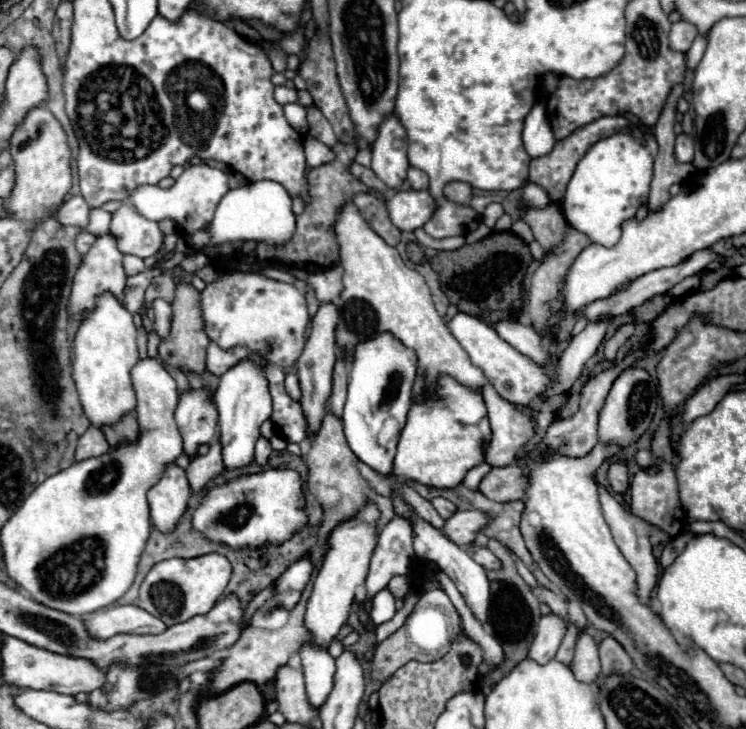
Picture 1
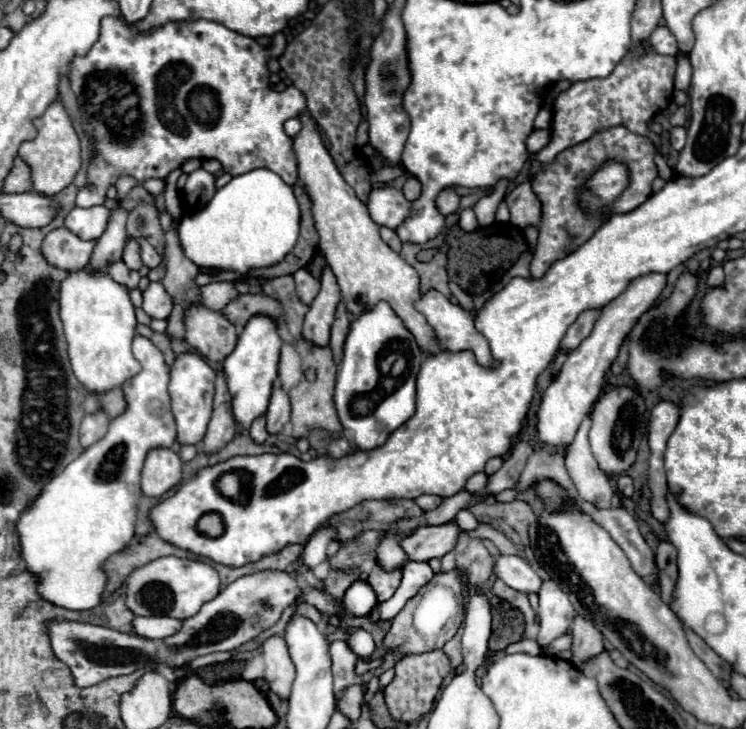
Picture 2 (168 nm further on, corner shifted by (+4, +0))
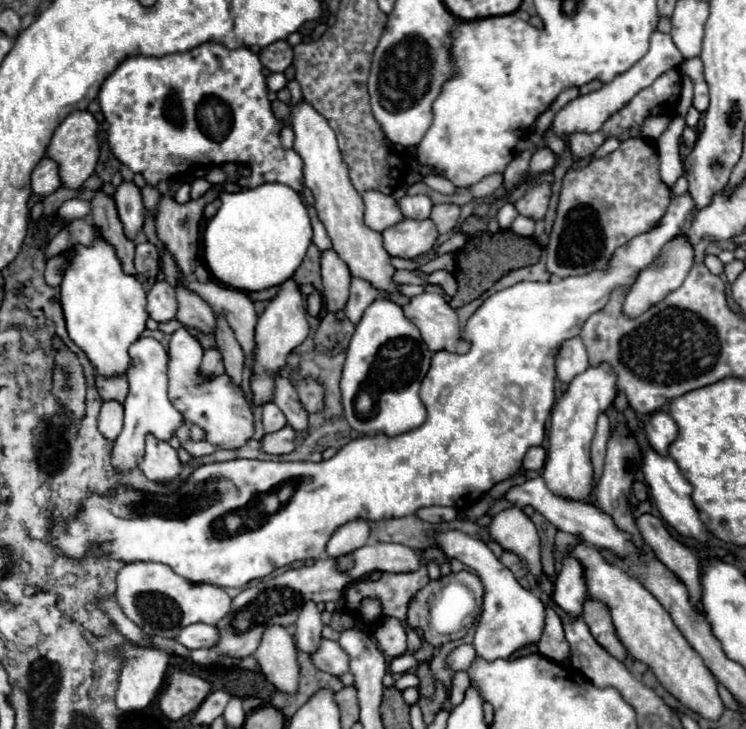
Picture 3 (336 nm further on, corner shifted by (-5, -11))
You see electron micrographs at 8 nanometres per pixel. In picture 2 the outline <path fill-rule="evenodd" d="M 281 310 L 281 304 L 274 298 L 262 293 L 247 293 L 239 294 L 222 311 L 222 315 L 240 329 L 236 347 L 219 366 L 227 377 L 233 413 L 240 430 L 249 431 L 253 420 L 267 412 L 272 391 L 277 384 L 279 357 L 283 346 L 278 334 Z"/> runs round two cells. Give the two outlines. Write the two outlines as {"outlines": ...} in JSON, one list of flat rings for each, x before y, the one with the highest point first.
{"outlines":[[[247,293,239,294,236,299,231,300,222,311,222,315,226,316,232,324,235,324,240,329,255,314,264,314,279,322,281,310,281,304,274,300,274,298,265,296,262,293]],[[252,316,247,324,238,330,236,347,219,366,227,377,233,413,240,430,249,431,253,420,267,412,272,391,277,384,279,357,283,346,278,326,278,321,270,316]]]}

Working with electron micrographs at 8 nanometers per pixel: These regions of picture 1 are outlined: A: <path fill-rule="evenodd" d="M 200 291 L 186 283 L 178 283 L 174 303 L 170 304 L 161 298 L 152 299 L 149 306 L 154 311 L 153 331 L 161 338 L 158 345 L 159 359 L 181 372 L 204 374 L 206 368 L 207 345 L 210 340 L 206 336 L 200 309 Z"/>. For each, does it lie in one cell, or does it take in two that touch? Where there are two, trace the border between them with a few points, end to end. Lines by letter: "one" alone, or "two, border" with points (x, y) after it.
A: two, border (171, 304), (170, 328), (166, 336), (161, 340)

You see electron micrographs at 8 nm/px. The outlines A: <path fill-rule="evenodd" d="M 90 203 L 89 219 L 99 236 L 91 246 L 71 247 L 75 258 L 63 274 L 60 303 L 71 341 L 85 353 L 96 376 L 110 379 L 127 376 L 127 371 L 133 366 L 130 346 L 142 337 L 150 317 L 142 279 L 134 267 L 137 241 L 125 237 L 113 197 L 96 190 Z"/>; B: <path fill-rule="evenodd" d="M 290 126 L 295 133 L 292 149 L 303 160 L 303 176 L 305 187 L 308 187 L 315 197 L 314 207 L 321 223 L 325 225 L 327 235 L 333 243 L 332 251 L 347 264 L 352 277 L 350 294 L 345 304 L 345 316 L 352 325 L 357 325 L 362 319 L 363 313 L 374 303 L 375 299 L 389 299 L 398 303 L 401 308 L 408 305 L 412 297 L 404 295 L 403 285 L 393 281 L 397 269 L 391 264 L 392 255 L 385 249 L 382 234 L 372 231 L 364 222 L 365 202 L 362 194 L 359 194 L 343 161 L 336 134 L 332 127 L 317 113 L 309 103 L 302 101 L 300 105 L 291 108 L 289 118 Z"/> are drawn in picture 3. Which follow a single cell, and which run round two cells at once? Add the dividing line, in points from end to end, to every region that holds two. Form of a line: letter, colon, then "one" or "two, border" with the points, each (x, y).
A: two, border (99, 234), (114, 250), (121, 269), (125, 273), (139, 279)
B: two, border (352, 278), (366, 280), (379, 296)

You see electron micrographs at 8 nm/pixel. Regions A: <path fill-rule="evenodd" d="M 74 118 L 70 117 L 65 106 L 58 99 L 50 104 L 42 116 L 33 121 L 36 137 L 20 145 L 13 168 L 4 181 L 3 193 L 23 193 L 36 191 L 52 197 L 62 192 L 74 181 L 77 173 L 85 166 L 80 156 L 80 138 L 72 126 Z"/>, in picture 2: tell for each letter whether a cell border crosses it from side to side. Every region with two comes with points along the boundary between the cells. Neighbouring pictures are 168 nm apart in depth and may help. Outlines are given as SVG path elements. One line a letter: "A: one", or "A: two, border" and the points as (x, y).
A: two, border (17, 157), (30, 169), (33, 190)

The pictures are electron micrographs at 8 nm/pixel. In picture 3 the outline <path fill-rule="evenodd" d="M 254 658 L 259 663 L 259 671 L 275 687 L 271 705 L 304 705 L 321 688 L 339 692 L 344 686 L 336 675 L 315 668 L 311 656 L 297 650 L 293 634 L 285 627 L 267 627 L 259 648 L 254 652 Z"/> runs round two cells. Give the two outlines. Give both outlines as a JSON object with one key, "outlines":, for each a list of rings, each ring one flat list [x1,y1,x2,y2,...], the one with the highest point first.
{"outlines":[[[266,628,259,648,254,652,259,671,272,684,276,692,296,695,299,690,300,665,296,641,288,628]],[[298,651,300,665,299,690,296,695,286,695,274,692,270,699,271,705,304,705,307,700,321,688,333,689,339,692,344,684,336,675,330,675,315,668,310,655]]]}

